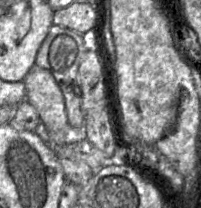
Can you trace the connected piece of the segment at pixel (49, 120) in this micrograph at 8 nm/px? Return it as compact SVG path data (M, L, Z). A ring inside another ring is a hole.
M34 64L25 76L26 100L37 110L49 132L63 131L68 125L64 97L53 75Z

